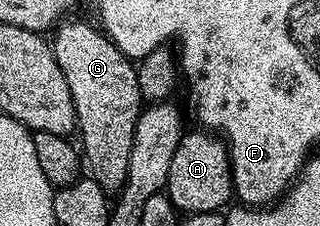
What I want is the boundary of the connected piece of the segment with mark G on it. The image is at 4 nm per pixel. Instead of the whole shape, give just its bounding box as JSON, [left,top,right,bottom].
[52,20,144,192]

